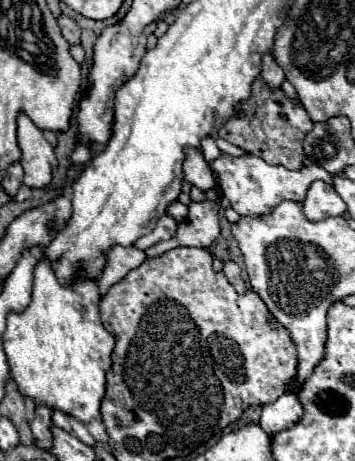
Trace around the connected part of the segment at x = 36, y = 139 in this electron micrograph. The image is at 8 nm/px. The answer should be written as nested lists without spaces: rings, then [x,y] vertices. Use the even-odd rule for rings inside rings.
[[[19,115],[17,139],[21,147],[21,165],[25,169],[23,183],[31,189],[43,189],[51,183],[51,173],[57,167],[53,147],[43,137],[41,129],[29,121],[27,115]]]

